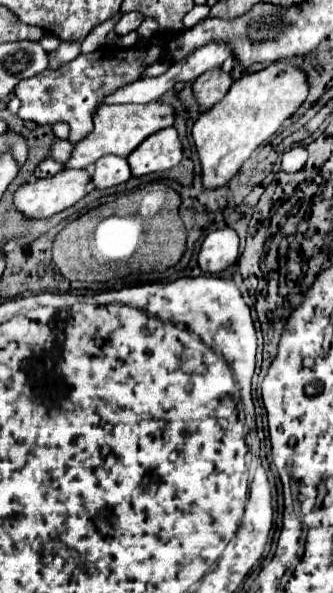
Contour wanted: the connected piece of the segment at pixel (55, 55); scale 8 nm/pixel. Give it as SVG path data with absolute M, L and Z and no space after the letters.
M64 41L56 51L50 53L50 65L60 65L64 61L72 61L80 53L80 41Z

